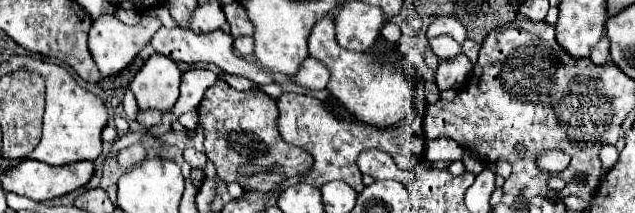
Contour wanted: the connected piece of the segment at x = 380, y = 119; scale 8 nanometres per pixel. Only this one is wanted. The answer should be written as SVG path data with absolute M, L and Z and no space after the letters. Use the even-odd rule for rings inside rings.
M322 18L314 24L312 34L308 38L308 50L312 58L324 62L330 70L332 74L328 82L330 94L336 96L364 124L374 124L378 128L394 126L410 112L414 82L412 80L408 82L408 76L406 72L402 72L402 66L380 62L376 54L350 52L342 48L336 42L336 28L332 18Z

